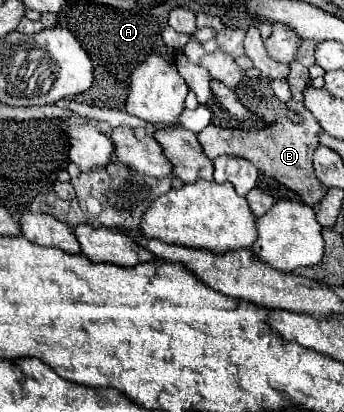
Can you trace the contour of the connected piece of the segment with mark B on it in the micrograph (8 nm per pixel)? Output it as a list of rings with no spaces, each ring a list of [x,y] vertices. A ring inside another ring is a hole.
[[[292,62],[290,74],[288,74],[288,84],[290,84],[292,100],[286,106],[292,108],[302,118],[300,122],[282,118],[262,130],[228,130],[228,128],[220,128],[220,126],[206,126],[198,134],[198,140],[208,158],[214,160],[216,156],[222,156],[222,154],[242,156],[242,158],[250,160],[252,164],[256,164],[258,170],[264,172],[266,176],[272,176],[286,188],[294,190],[306,204],[314,206],[322,200],[322,196],[326,194],[328,188],[322,182],[318,182],[318,178],[314,176],[314,170],[312,170],[312,156],[314,156],[314,150],[318,148],[318,132],[322,128],[316,122],[316,118],[312,118],[312,114],[308,114],[308,110],[302,104],[302,90],[304,90],[304,86],[310,84],[308,68],[302,66],[300,62]]]

